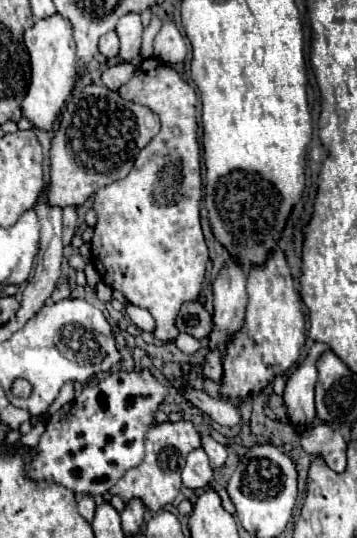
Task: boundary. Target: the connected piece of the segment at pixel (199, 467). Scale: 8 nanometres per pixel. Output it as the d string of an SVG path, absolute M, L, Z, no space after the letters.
M195 448L187 456L187 464L183 468L183 484L191 490L203 490L211 484L213 470L209 466L207 454L203 448Z

